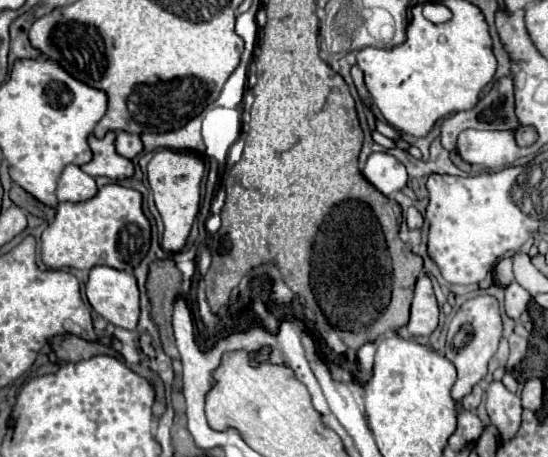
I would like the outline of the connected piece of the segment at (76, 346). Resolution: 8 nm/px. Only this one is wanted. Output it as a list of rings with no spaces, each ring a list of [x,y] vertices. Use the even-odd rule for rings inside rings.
[[[58,335],[50,339],[50,347],[56,353],[58,359],[62,361],[80,361],[80,359],[90,359],[92,355],[114,355],[112,347],[100,345],[100,343],[90,343],[80,337],[72,335]]]

